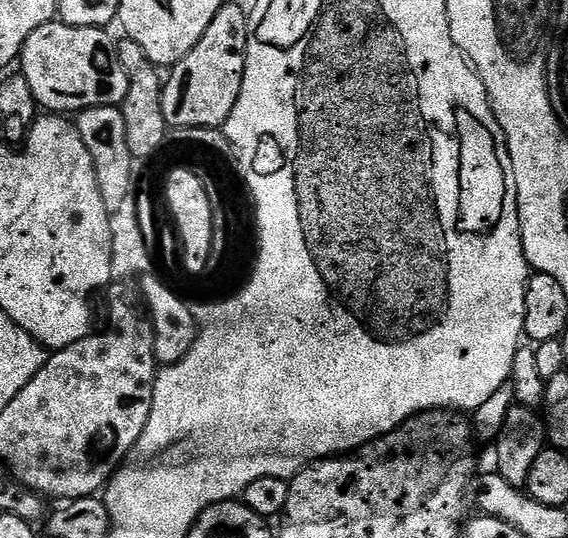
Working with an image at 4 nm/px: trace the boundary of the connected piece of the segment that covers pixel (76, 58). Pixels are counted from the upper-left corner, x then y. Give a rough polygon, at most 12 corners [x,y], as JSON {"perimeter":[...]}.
{"perimeter":[[100,27],[36,29],[20,73],[39,108],[116,107],[128,77]]}

